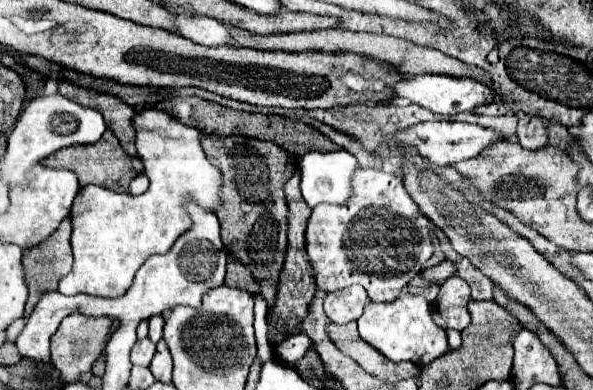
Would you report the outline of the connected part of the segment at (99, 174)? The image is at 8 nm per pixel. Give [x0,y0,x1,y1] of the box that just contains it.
[42,129,144,193]

